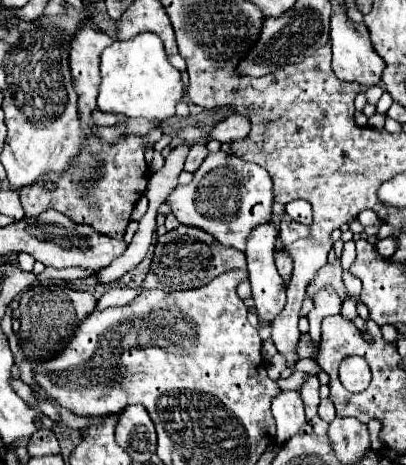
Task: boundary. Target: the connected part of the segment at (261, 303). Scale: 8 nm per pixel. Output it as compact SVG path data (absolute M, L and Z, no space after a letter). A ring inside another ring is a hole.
M263 224L257 226L249 238L247 238L247 266L249 266L249 278L251 278L251 290L253 290L253 300L255 300L255 308L257 308L257 316L261 320L261 326L271 326L271 322L281 314L283 306L285 306L285 282L279 276L275 262L273 262L273 254L275 254L275 246L277 246L277 228L275 224Z

